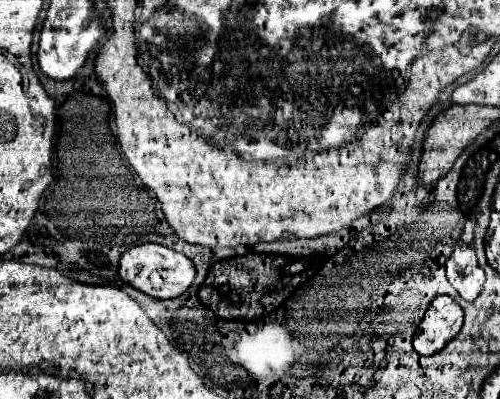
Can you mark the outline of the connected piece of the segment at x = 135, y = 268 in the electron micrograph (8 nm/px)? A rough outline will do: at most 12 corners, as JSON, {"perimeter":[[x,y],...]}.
{"perimeter":[[160,244],[126,250],[118,276],[152,298],[176,298],[196,268]]}

